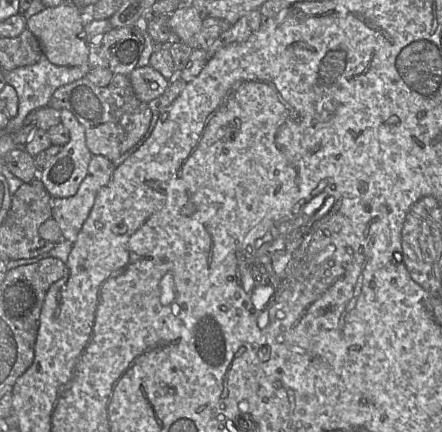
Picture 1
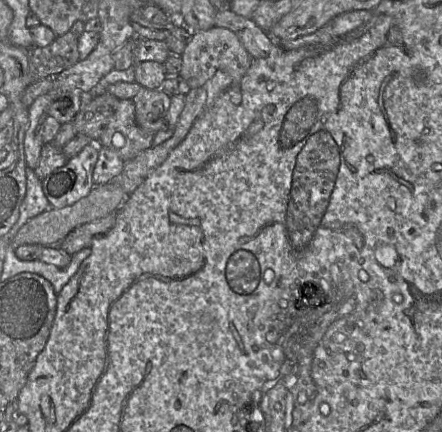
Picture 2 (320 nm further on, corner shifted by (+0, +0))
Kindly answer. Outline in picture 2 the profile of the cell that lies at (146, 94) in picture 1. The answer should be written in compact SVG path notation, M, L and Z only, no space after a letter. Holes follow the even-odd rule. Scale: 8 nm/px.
M142 87L133 98L137 125L154 134L160 130L166 130L170 97L160 89Z

